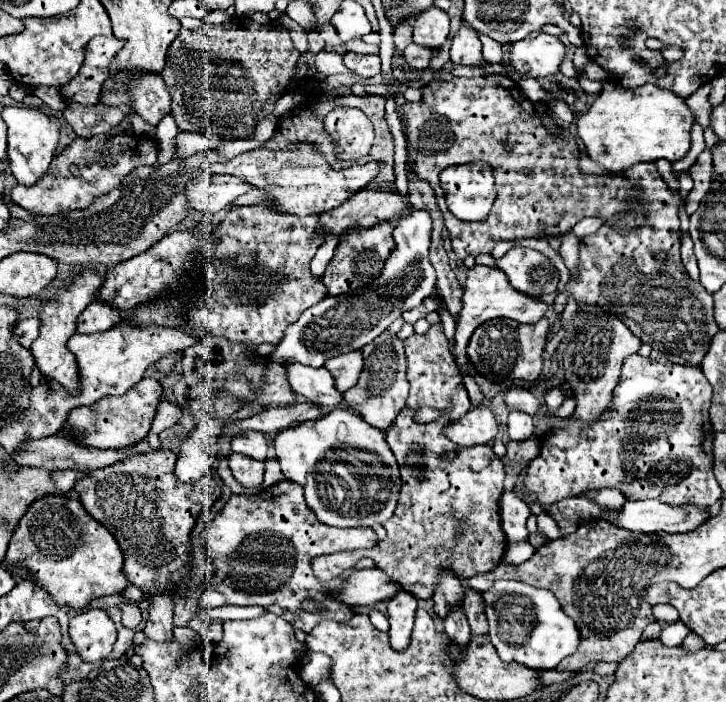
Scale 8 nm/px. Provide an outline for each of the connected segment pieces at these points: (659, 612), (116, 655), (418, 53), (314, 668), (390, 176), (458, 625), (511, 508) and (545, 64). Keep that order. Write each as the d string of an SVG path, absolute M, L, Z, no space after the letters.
M659 604L659 606L653 606L653 614L657 616L659 622L667 622L667 624L673 624L679 620L677 616L677 610L673 610L669 604Z
M120 623L119 627L117 627L117 642L115 642L115 648L113 648L113 652L109 654L106 660L119 659L123 654L127 654L133 648L133 636L135 636L135 632L137 630L125 628Z
M409 44L405 50L403 50L403 58L407 60L407 64L411 68L417 68L417 70L423 70L429 66L429 60L433 56L433 50L431 48L421 48L417 44Z
M305 652L305 658L299 662L299 676L305 684L315 686L323 678L331 674L331 660L325 654L315 654L315 652Z
M387 160L387 162L383 162L383 168L381 168L381 172L379 172L379 176L375 178L375 180L371 180L365 188L383 188L385 184L393 184L395 182L395 172L393 172L393 164L391 164L391 160Z
M457 608L457 612L453 610L451 616L447 616L443 620L443 624L445 624L445 632L449 632L449 636L453 636L453 642L457 646L463 648L463 644L469 644L471 634L469 634L469 624L463 614L463 608Z
M503 492L499 508L501 508L501 526L507 536L507 542L527 540L529 532L525 528L525 522L531 514L527 502L521 500L517 492Z
M535 34L511 46L509 62L525 78L539 78L559 72L559 64L565 58L565 46L557 36Z

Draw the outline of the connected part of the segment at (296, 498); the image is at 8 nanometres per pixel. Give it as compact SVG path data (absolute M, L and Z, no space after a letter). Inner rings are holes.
M283 480L271 488L265 488L255 496L233 494L219 516L213 518L209 532L205 534L209 560L217 566L213 580L209 582L221 592L229 604L235 606L261 606L267 612L281 616L291 626L299 626L305 634L323 618L349 620L351 608L333 600L325 592L329 590L313 576L311 562L317 556L333 554L341 550L373 548L377 536L371 528L329 528L321 524L309 508L305 508L301 484ZM311 598L319 604L317 612L307 612L301 602Z

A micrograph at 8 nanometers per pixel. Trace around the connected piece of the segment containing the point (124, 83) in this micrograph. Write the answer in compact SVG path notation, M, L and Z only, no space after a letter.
M115 74L101 88L101 102L107 106L131 106L145 122L159 124L171 112L171 96L159 74Z

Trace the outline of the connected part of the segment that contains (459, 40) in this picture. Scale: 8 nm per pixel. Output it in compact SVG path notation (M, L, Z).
M463 26L451 44L451 62L453 64L463 64L471 68L485 68L489 62L481 54L481 40L473 28Z

